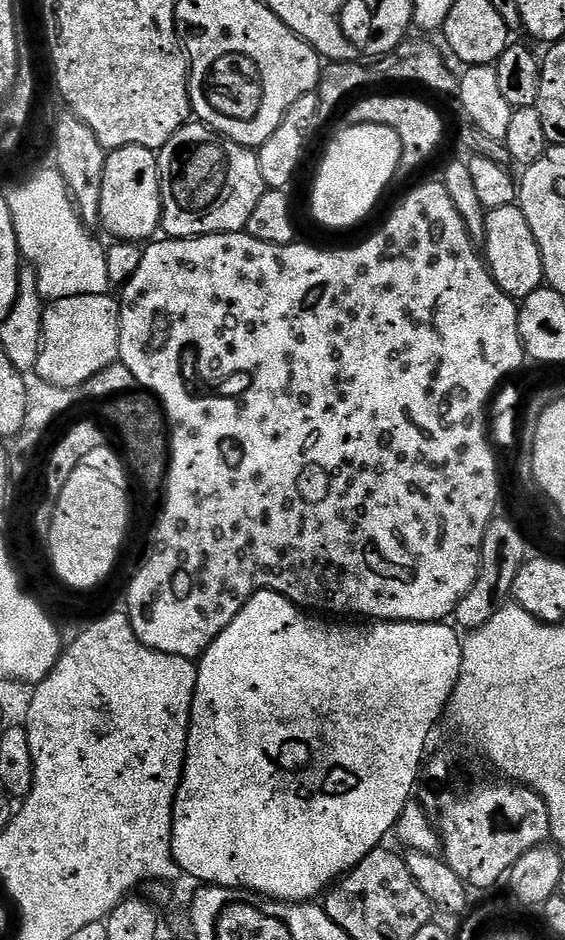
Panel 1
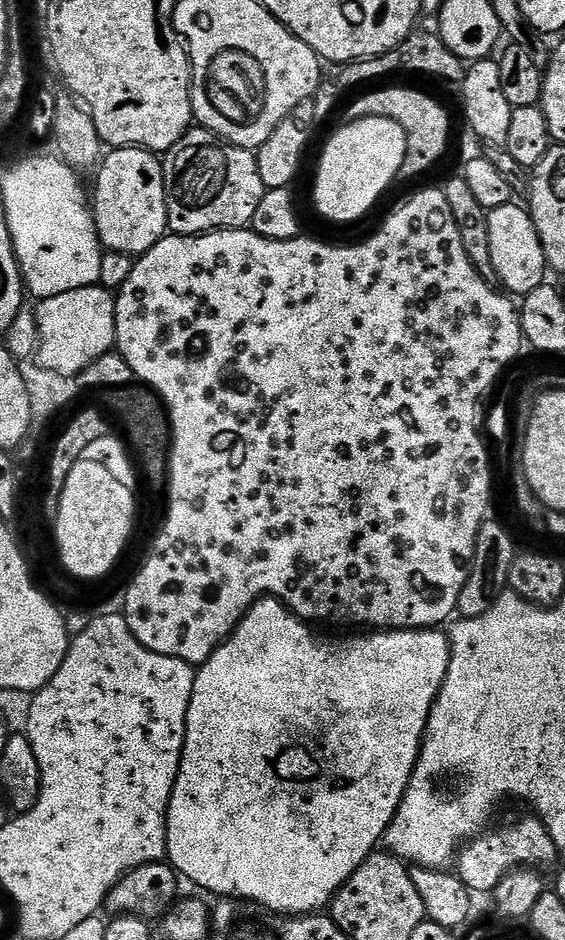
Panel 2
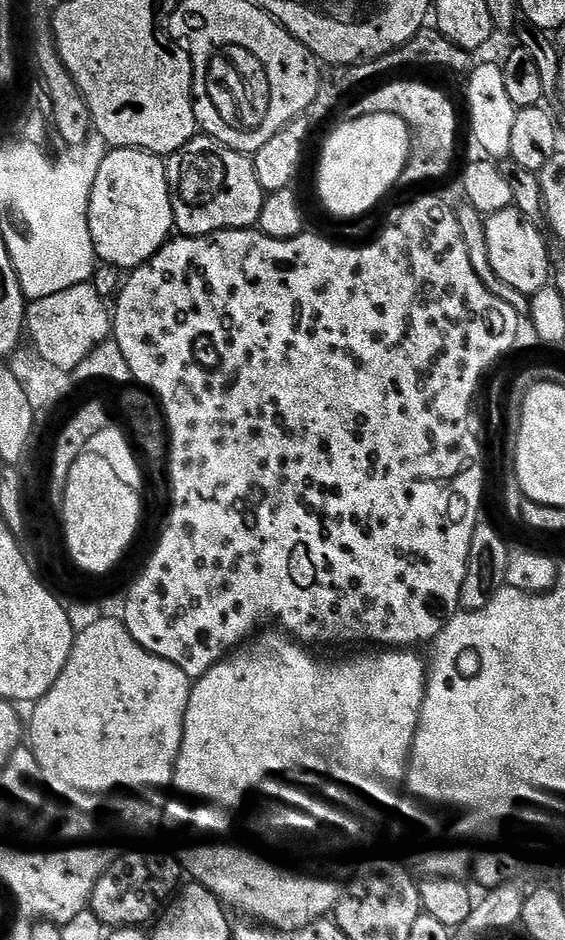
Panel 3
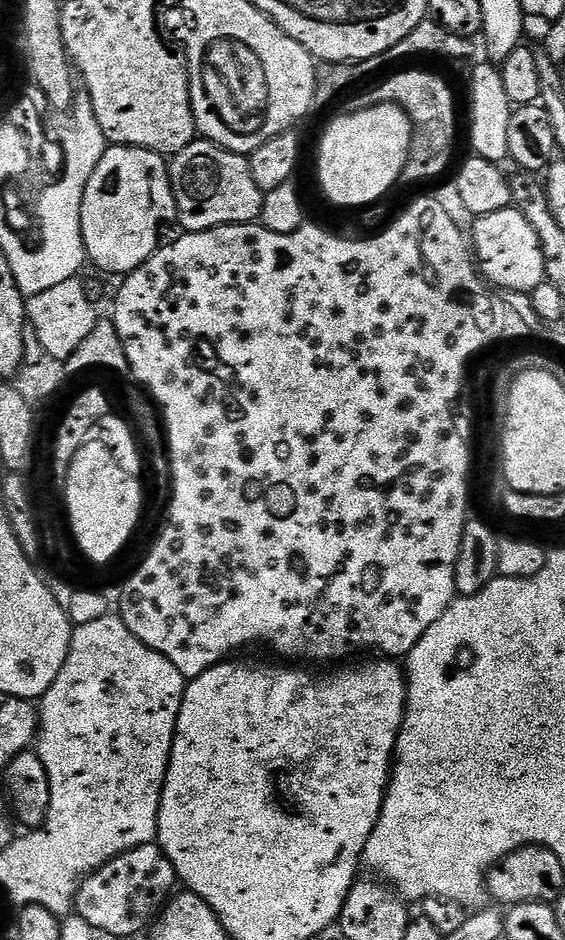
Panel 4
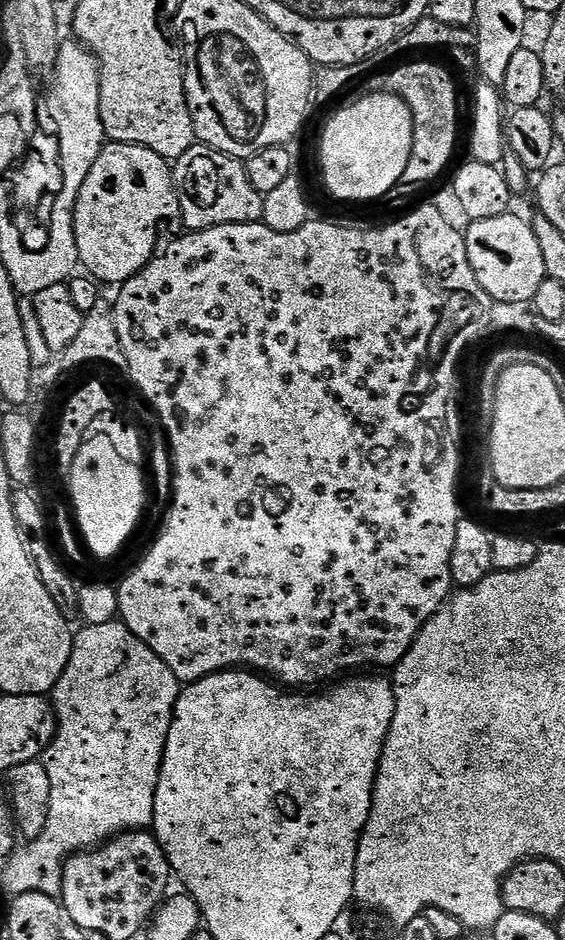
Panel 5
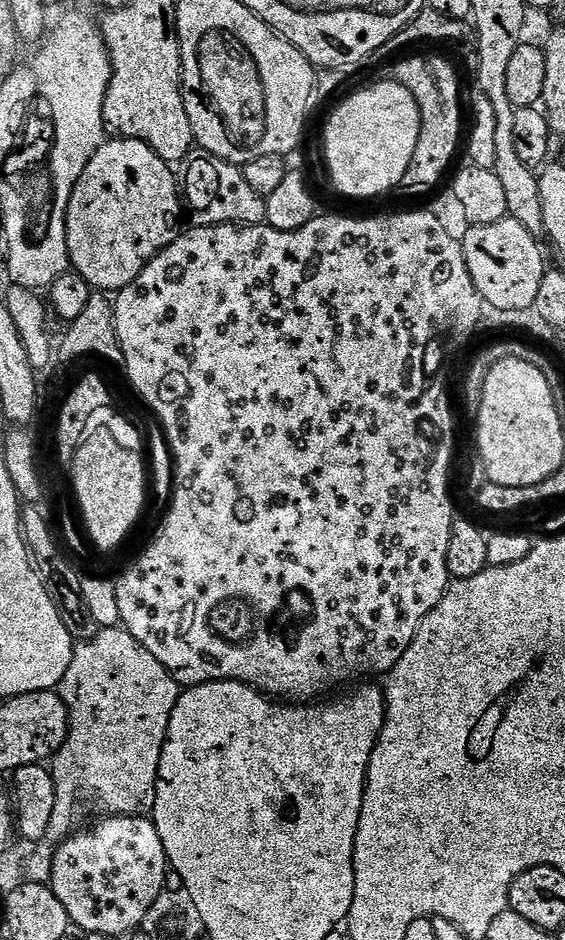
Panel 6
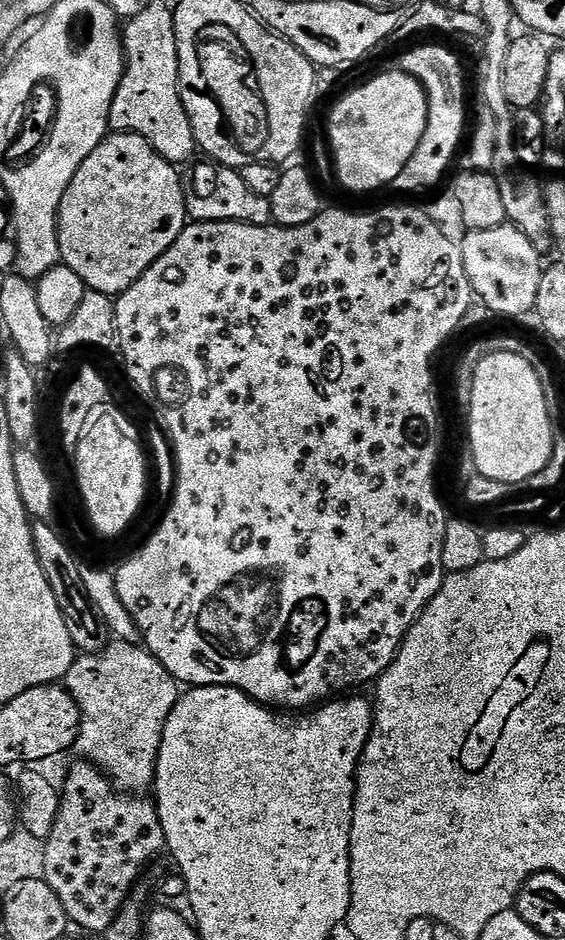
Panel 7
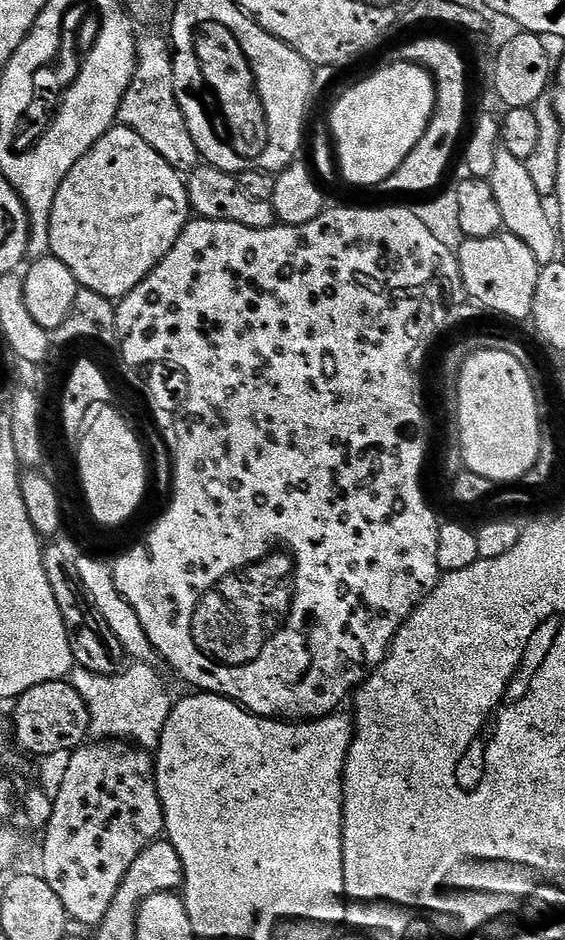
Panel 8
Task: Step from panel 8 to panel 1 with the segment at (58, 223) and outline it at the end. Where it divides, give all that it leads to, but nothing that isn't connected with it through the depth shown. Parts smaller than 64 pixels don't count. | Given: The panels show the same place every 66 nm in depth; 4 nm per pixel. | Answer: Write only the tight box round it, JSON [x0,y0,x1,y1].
[102,146,163,242]

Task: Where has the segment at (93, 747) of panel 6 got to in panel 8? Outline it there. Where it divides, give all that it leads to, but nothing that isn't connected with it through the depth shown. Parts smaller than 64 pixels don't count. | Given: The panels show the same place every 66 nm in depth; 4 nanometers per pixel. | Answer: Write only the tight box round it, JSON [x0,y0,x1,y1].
[70,662,174,750]

